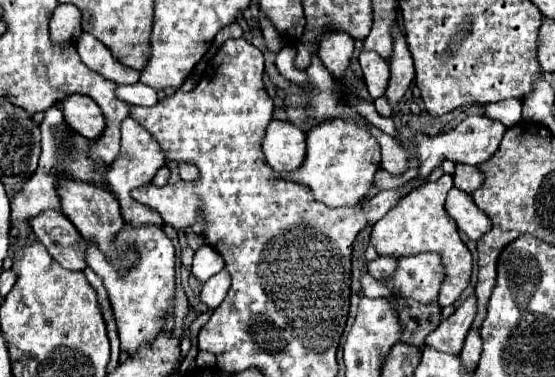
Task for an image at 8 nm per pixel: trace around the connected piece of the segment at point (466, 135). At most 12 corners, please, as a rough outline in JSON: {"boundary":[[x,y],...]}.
{"boundary":[[467,116],[451,132],[417,134],[419,176],[445,158],[481,164],[497,152],[507,128]]}

